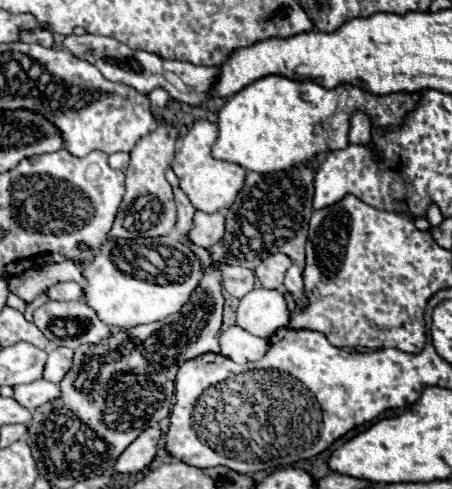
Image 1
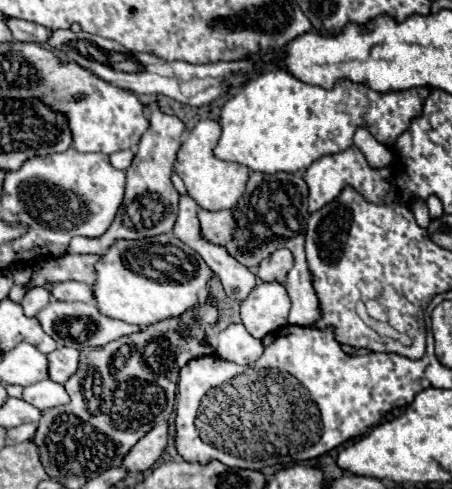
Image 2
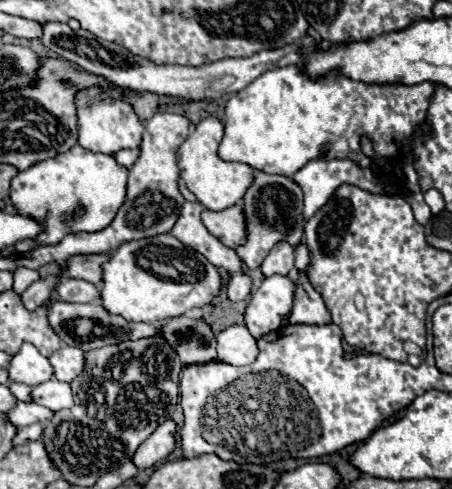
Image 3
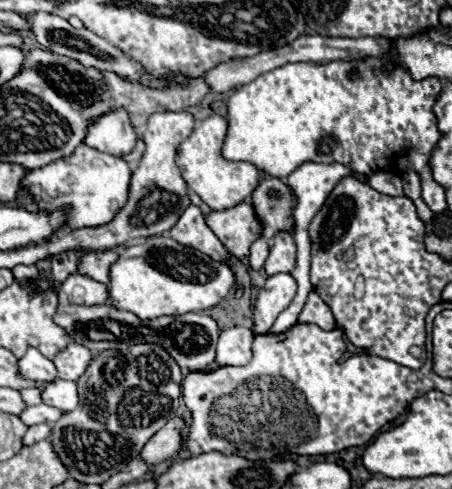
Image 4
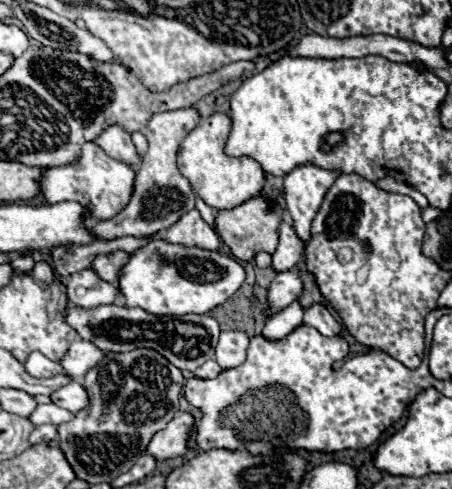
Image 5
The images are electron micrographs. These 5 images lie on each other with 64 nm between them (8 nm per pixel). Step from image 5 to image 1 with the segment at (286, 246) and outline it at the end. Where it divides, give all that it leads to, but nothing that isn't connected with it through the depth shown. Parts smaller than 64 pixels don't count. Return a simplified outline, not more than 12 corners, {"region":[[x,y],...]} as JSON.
{"region":[[270,254],[254,270],[260,284],[278,290],[284,284],[288,256]]}

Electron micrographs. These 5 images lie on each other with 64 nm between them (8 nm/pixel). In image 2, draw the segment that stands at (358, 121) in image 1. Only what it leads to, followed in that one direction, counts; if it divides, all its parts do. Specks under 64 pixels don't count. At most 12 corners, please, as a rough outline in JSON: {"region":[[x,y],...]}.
{"region":[[366,126],[354,134],[354,146],[374,168],[392,162],[392,152],[370,134]]}

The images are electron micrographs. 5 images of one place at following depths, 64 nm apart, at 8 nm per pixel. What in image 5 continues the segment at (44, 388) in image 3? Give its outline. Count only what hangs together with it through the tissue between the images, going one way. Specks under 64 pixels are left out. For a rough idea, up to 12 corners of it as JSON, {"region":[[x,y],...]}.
{"region":[[76,380],[50,394],[54,404],[78,412],[88,404]]}

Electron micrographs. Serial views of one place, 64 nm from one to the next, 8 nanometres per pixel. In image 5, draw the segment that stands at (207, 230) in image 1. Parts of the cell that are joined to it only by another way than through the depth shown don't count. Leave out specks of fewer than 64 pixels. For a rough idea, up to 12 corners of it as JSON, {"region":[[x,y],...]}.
{"region":[[264,200],[220,210],[214,230],[234,258],[274,252],[280,212]]}

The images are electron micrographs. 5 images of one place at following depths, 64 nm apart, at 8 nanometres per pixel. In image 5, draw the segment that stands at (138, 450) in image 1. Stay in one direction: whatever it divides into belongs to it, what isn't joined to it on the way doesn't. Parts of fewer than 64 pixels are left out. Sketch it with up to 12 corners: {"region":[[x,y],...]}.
{"region":[[176,414],[146,448],[154,460],[184,456],[192,414]]}

